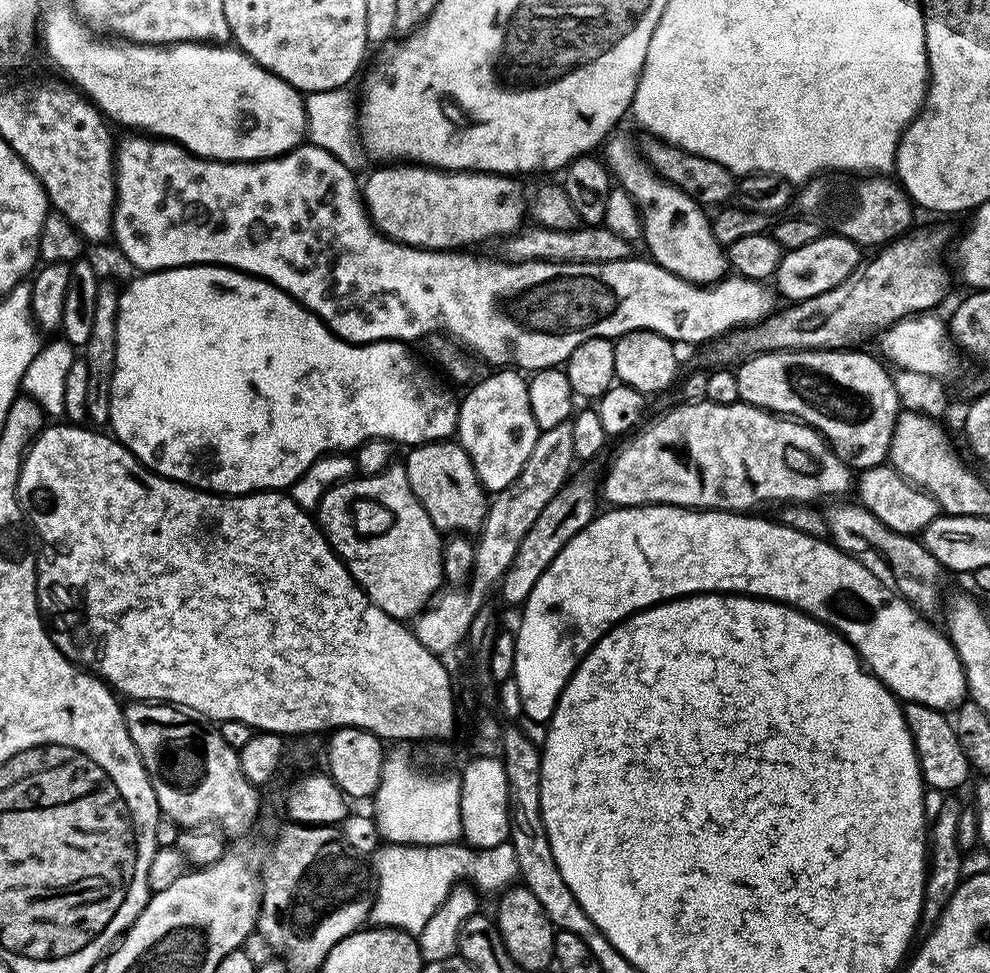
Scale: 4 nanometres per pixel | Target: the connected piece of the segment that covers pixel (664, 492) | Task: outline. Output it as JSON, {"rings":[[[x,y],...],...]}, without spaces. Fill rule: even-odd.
{"rings":[[[703,399],[699,404],[680,402],[677,405],[665,416],[658,417],[648,429],[637,431],[624,442],[629,444],[617,450],[616,457],[604,472],[604,484],[602,480],[602,496],[609,500],[609,505],[639,508],[646,504],[672,504],[676,508],[748,514],[760,510],[763,504],[815,505],[820,502],[816,500],[831,501],[843,497],[840,495],[853,487],[853,469],[842,463],[824,435],[814,431],[809,424],[781,418],[775,412],[766,412],[743,402],[711,404]]]}

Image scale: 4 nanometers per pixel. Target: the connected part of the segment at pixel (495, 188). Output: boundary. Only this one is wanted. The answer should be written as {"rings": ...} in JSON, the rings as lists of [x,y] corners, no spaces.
{"rings":[[[380,166],[377,172],[369,174],[362,180],[362,195],[364,197],[364,207],[368,210],[368,216],[372,224],[384,236],[391,236],[392,239],[408,244],[411,248],[430,248],[433,250],[464,250],[468,244],[480,244],[483,240],[492,240],[510,236],[514,232],[519,232],[526,220],[526,197],[520,189],[519,179],[508,174],[497,174],[495,172],[445,172],[439,168],[426,168],[423,166]]]}

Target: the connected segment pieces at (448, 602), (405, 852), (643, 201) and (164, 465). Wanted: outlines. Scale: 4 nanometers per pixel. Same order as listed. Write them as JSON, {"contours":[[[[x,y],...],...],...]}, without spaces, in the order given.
{"contours":[[[[571,423],[559,424],[553,428],[545,428],[534,442],[534,450],[530,450],[530,458],[526,458],[526,466],[514,478],[514,482],[506,490],[495,493],[488,505],[488,513],[484,519],[484,526],[478,533],[474,547],[474,564],[472,574],[467,581],[466,589],[441,591],[433,599],[431,605],[424,609],[419,616],[411,621],[413,634],[426,646],[426,650],[437,654],[452,652],[459,644],[463,645],[468,638],[470,622],[474,622],[474,614],[485,607],[488,591],[499,585],[504,577],[504,571],[514,562],[514,554],[518,554],[518,545],[522,538],[526,538],[526,530],[534,526],[538,514],[546,507],[546,502],[558,494],[560,487],[573,475],[572,464],[577,463],[574,454],[574,434]]],[[[384,842],[370,857],[370,871],[374,877],[371,923],[381,928],[401,928],[404,932],[419,934],[442,902],[446,902],[453,887],[468,881],[481,893],[499,894],[517,879],[518,862],[511,842],[493,848],[470,848],[463,842]]],[[[613,134],[602,148],[602,156],[615,183],[630,194],[642,217],[642,244],[648,247],[647,255],[658,266],[670,270],[678,278],[691,284],[711,286],[725,279],[729,271],[725,249],[714,238],[709,213],[696,201],[687,196],[678,186],[666,182],[644,163],[638,151],[637,141],[628,136]]],[[[190,264],[187,268],[167,268],[137,277],[137,280],[123,285],[118,302],[116,369],[112,375],[108,424],[111,435],[130,449],[140,463],[167,480],[189,484],[191,488],[203,488],[205,492],[218,492],[222,496],[288,490],[321,456],[351,453],[374,438],[391,440],[397,445],[415,446],[428,444],[431,440],[447,440],[456,431],[457,401],[452,401],[451,394],[444,389],[445,381],[436,380],[435,374],[423,368],[418,357],[412,356],[407,343],[379,340],[373,344],[349,344],[335,336],[309,308],[303,308],[278,286],[246,272],[238,272],[235,268],[222,268],[219,264]]]]}

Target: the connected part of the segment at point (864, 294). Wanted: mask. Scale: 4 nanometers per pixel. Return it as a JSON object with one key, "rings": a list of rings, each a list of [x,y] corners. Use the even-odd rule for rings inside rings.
{"rings":[[[920,228],[909,231],[903,236],[883,245],[877,256],[861,259],[860,265],[834,290],[826,290],[826,294],[818,294],[814,298],[797,300],[787,305],[785,312],[777,311],[761,320],[759,324],[749,324],[737,328],[715,341],[716,356],[720,362],[739,361],[741,358],[756,356],[759,352],[785,352],[786,350],[848,350],[859,340],[864,340],[868,332],[879,334],[891,324],[897,324],[907,316],[919,316],[931,313],[944,300],[948,292],[948,272],[940,261],[940,251],[948,240],[948,232],[944,228]]]}

